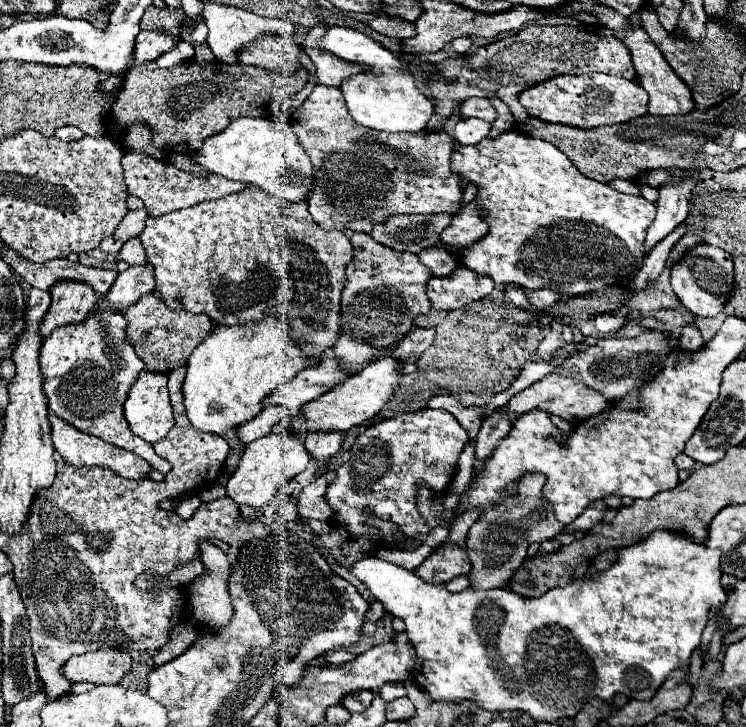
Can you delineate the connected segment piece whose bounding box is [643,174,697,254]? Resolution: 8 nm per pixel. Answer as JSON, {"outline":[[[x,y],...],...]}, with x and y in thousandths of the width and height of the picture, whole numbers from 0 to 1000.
{"outline":[[[926,239],[916,253],[894,253],[894,259],[883,261],[881,297],[875,308],[867,314],[862,349],[867,349],[881,333],[886,333],[894,322],[899,322],[910,308],[918,305],[924,294],[924,272],[934,253],[934,242]]]}

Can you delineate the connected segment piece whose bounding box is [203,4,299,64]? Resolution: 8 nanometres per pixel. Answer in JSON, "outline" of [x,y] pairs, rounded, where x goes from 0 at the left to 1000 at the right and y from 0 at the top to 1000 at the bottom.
{"outline":[[[275,6],[272,22],[275,22],[275,33],[280,39],[277,61],[283,63],[288,80],[294,85],[302,85],[302,88],[320,88],[320,72],[326,72],[331,66],[331,61],[347,55],[355,47],[377,47],[377,50],[393,52],[401,39],[399,34],[387,28],[347,25],[326,11],[304,11],[299,6]]]}

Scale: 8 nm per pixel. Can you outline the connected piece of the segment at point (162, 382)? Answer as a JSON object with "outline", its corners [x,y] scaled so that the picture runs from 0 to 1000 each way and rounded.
{"outline":[[[186,512],[181,528],[173,536],[173,545],[165,556],[168,561],[168,578],[176,589],[178,597],[189,600],[197,608],[210,608],[224,600],[224,594],[232,589],[232,564],[227,556],[227,539],[224,539],[224,517],[221,514],[200,514],[200,512]]]}

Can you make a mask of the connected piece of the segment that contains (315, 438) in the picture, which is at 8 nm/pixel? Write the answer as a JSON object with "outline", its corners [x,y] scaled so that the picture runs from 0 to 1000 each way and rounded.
{"outline":[[[422,594],[422,597],[409,602],[409,616],[412,616],[414,627],[428,635],[428,646],[422,649],[422,655],[430,655],[430,652],[436,652],[433,644],[441,641],[449,633],[449,627],[454,627],[457,597],[454,594],[438,594],[438,597],[428,600]]]}

